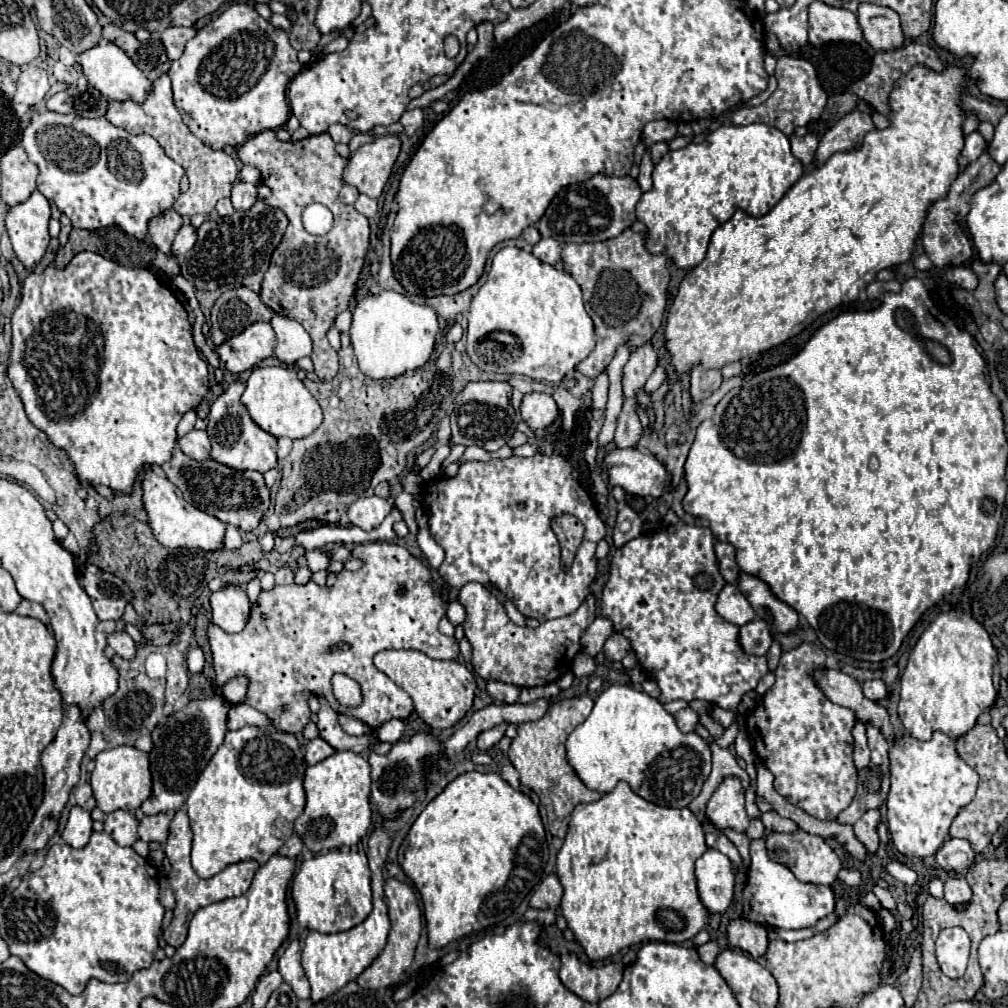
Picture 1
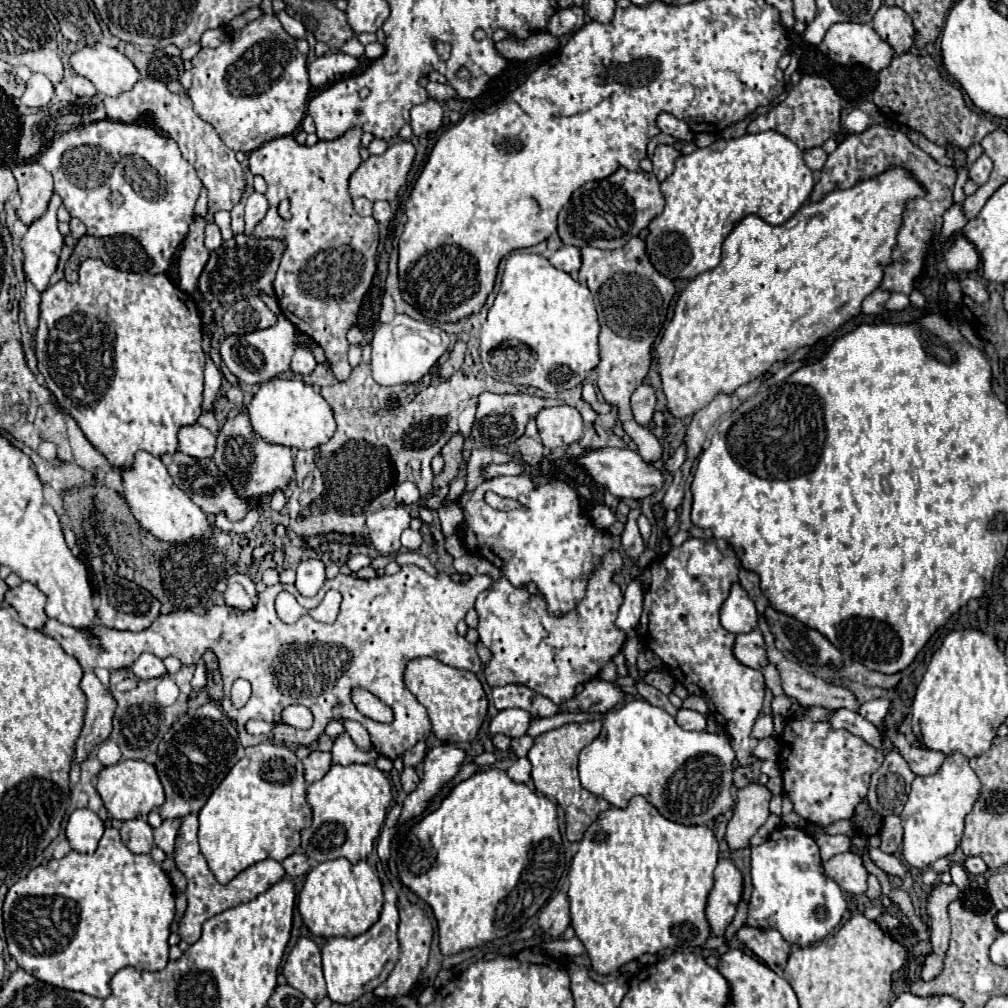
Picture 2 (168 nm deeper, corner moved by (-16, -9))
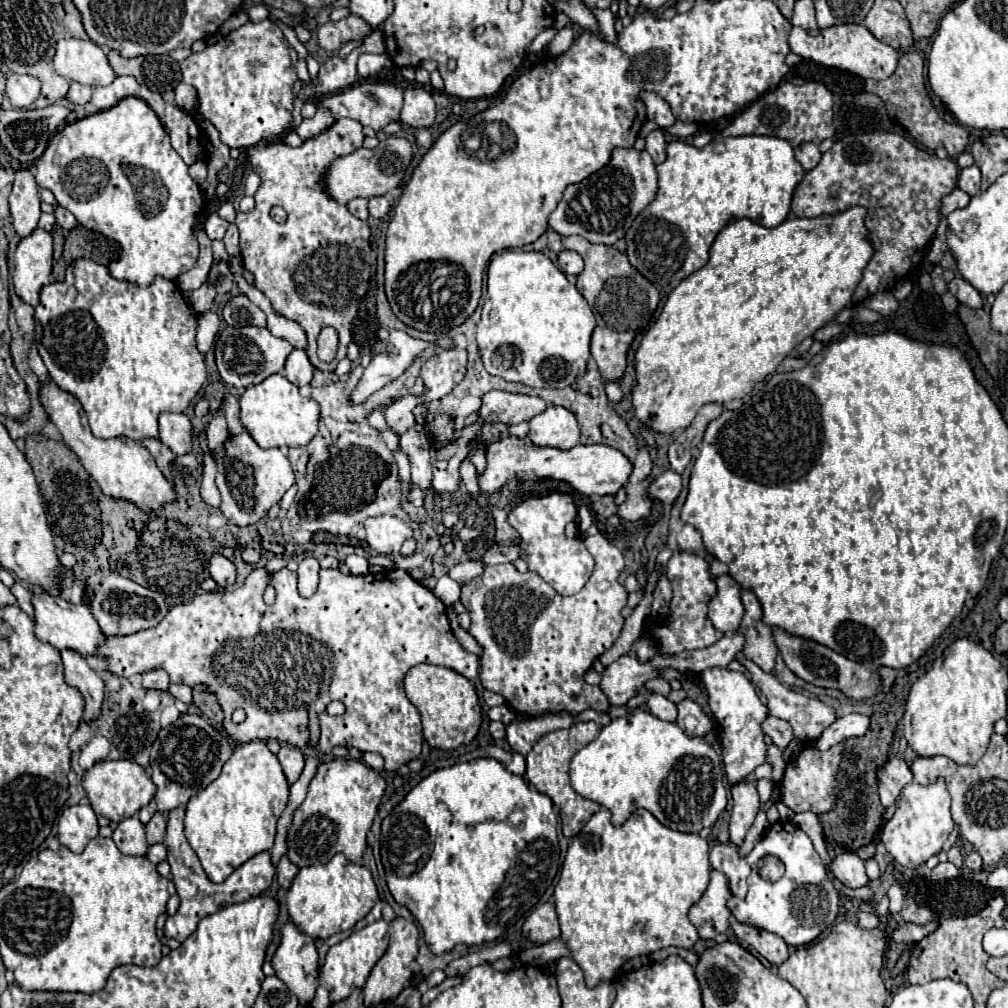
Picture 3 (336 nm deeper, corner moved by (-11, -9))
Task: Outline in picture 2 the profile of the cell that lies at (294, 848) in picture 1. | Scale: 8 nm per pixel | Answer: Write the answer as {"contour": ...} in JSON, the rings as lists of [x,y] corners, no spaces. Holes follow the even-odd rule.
{"contour":[[[292,853],[288,859],[282,861],[282,867],[286,869],[286,875],[288,875],[288,877],[302,877],[304,873],[308,873],[310,863],[308,863],[306,855],[302,855],[302,853]]]}

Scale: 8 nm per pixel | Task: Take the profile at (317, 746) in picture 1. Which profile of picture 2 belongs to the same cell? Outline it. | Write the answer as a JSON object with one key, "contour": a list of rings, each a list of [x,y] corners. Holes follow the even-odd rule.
{"contour":[[[312,751],[308,757],[302,759],[304,763],[304,779],[306,783],[314,783],[324,777],[324,773],[330,769],[330,753],[324,751]]]}

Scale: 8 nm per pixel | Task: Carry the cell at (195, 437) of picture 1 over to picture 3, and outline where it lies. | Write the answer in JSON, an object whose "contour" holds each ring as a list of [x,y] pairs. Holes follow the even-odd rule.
{"contour":[[[183,413],[159,415],[159,439],[177,455],[191,453],[195,443],[195,431],[191,419]]]}

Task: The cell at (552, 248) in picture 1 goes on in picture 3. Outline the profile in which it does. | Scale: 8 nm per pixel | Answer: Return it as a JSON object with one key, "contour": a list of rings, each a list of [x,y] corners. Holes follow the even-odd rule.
{"contour":[[[561,251],[557,255],[557,265],[565,275],[579,275],[583,271],[583,259],[575,251]]]}

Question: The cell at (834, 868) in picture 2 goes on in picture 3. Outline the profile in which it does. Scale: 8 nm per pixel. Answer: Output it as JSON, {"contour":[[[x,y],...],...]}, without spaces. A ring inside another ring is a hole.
{"contour":[[[851,851],[835,857],[831,861],[831,871],[849,889],[859,889],[869,883],[865,875],[865,863]]]}

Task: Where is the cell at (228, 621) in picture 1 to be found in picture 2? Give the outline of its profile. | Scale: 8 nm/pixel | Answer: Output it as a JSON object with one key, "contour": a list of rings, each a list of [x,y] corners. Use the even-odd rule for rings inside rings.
{"contour":[[[230,575],[228,577],[228,587],[224,591],[226,605],[236,607],[236,609],[252,609],[256,605],[256,585],[248,575]]]}

